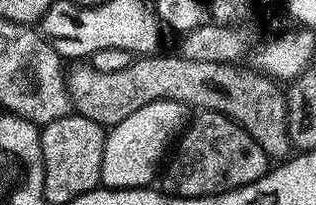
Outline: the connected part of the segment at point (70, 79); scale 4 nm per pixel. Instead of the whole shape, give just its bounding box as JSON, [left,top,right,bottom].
[66,54,290,158]

